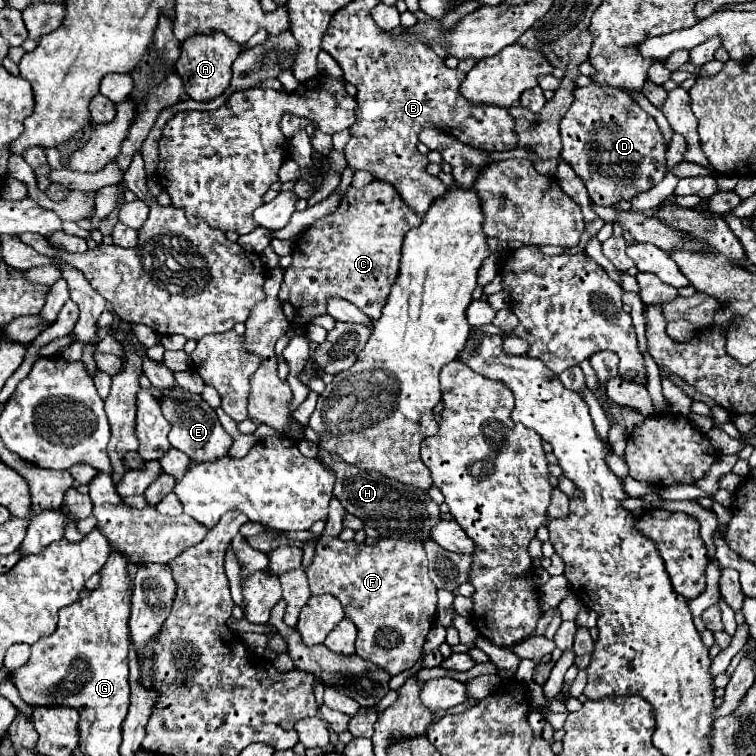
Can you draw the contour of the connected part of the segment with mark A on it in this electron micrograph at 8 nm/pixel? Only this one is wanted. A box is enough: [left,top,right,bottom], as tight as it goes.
[174,31,242,101]

